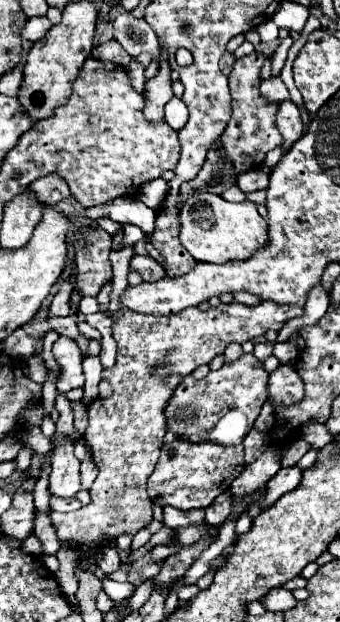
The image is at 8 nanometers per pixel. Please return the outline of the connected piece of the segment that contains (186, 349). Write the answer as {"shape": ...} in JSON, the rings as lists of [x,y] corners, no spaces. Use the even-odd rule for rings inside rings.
{"shape":[[[261,301],[255,307],[243,305],[243,303],[221,303],[219,307],[209,307],[207,311],[201,311],[199,307],[183,309],[177,315],[141,315],[127,307],[121,307],[119,311],[99,309],[107,317],[113,319],[111,333],[117,341],[117,363],[111,369],[103,369],[103,379],[111,383],[113,393],[105,399],[97,397],[89,403],[89,427],[85,431],[85,441],[89,445],[92,459],[99,469],[99,475],[89,489],[91,503],[83,505],[81,509],[73,513],[47,513],[51,519],[51,525],[59,537],[61,543],[75,543],[81,553],[93,551],[95,547],[117,539],[119,535],[135,535],[139,533],[147,523],[153,519],[153,501],[145,493],[147,477],[151,475],[153,465],[159,457],[159,447],[163,445],[163,437],[167,431],[167,417],[163,415],[163,409],[167,407],[167,401],[171,393],[177,389],[181,379],[189,375],[195,367],[209,363],[213,357],[221,355],[229,343],[245,343],[255,337],[265,335],[267,329],[279,331],[289,319],[301,317],[303,309],[297,305],[279,305],[271,301]]]}

